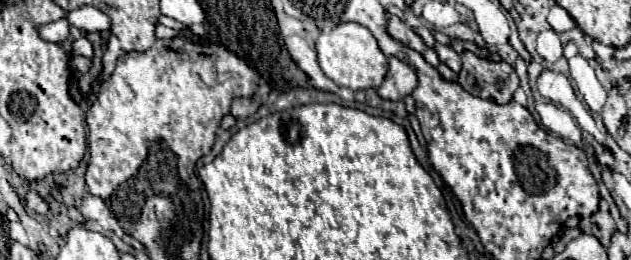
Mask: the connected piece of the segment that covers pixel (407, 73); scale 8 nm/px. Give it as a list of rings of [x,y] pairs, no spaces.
[[[389,58],[389,72],[385,76],[387,84],[389,86],[395,86],[395,90],[383,90],[379,92],[381,98],[387,98],[387,100],[403,100],[407,94],[411,94],[417,86],[417,76],[415,76],[415,70],[401,62],[399,58]]]

